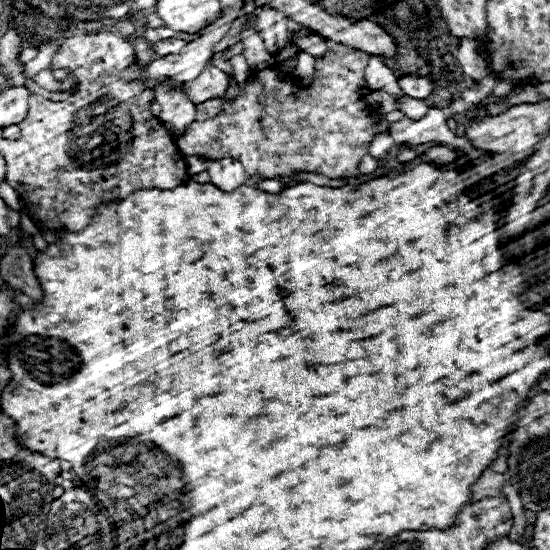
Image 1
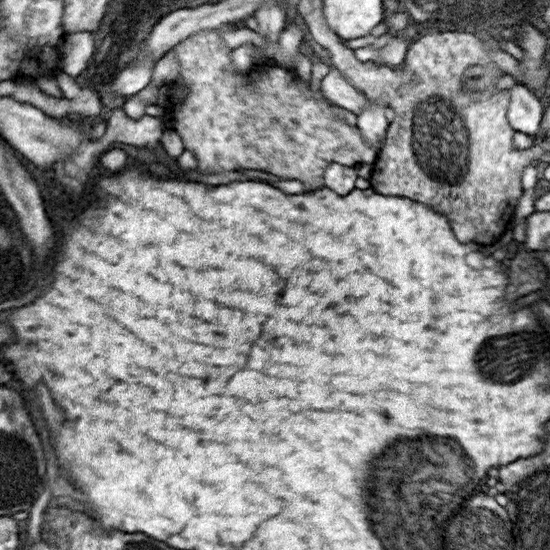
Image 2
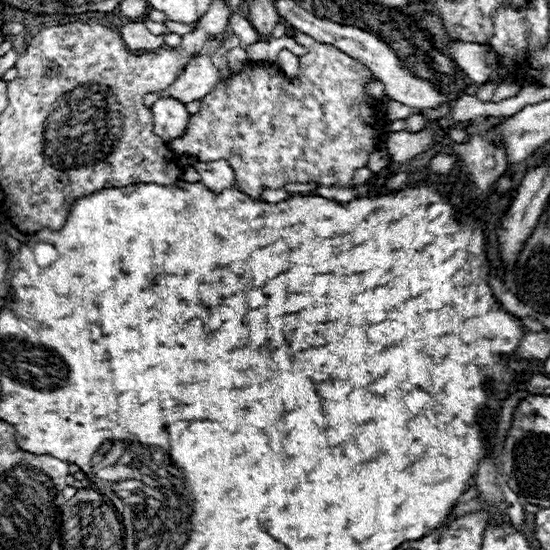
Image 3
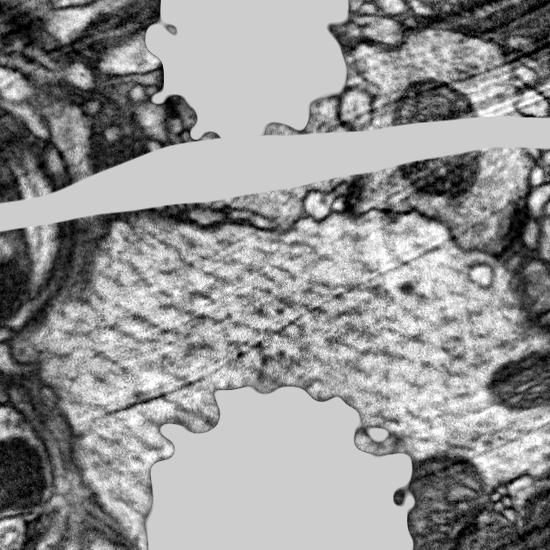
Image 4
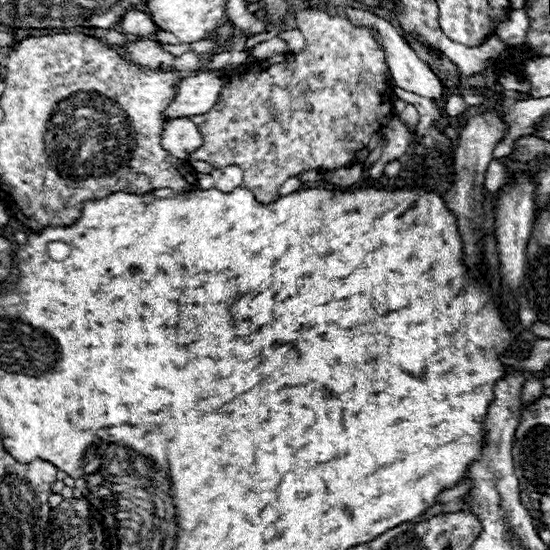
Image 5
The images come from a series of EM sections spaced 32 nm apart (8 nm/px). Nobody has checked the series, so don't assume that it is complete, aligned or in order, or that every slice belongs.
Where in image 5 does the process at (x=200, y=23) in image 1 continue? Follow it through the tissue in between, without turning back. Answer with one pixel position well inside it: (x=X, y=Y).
(x=190, y=13)

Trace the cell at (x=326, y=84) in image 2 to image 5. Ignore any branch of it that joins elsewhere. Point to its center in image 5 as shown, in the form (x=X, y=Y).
(x=198, y=92)

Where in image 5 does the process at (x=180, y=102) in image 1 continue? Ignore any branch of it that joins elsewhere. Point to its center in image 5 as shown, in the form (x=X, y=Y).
(x=180, y=135)

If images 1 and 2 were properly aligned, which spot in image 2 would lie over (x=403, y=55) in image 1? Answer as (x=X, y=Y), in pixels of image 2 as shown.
(x=144, y=47)

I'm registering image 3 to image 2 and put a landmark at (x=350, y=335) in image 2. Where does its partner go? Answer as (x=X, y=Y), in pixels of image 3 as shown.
(x=192, y=341)

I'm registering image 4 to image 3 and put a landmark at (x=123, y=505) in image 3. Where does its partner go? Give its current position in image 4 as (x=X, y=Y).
(x=452, y=527)

